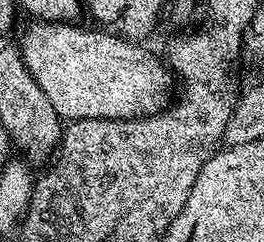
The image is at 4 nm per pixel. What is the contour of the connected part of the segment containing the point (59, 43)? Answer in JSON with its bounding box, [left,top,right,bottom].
[20,22,175,121]

